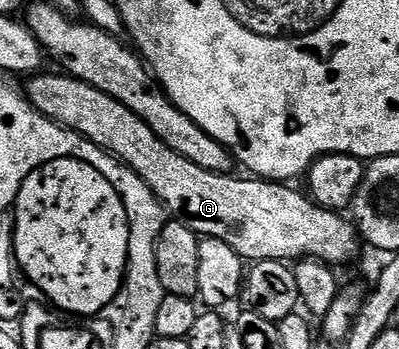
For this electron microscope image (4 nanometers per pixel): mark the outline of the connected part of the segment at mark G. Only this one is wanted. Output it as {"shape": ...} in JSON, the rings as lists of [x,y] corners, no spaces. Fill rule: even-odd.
{"shape":[[[66,72],[59,74],[36,73],[28,77],[25,97],[32,108],[41,112],[51,122],[64,126],[74,134],[87,138],[97,144],[105,153],[113,155],[119,162],[125,163],[137,176],[149,184],[149,188],[159,198],[159,203],[172,219],[184,222],[191,231],[200,236],[225,240],[233,252],[237,252],[248,263],[278,262],[280,260],[319,259],[320,262],[336,264],[335,262],[351,262],[359,254],[361,239],[354,221],[348,220],[342,213],[326,210],[311,201],[306,193],[294,190],[294,185],[270,180],[260,180],[254,176],[235,178],[231,174],[214,174],[205,171],[178,155],[172,148],[162,142],[149,124],[141,117],[134,115],[123,103],[119,103],[113,96],[101,92],[93,84],[85,83],[81,79],[72,78]]]}

